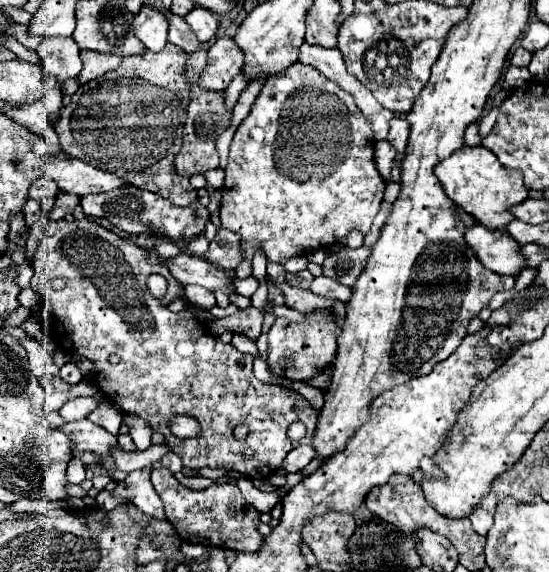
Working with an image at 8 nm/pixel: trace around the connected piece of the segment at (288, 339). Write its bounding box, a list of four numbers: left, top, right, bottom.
[268,314,336,380]

